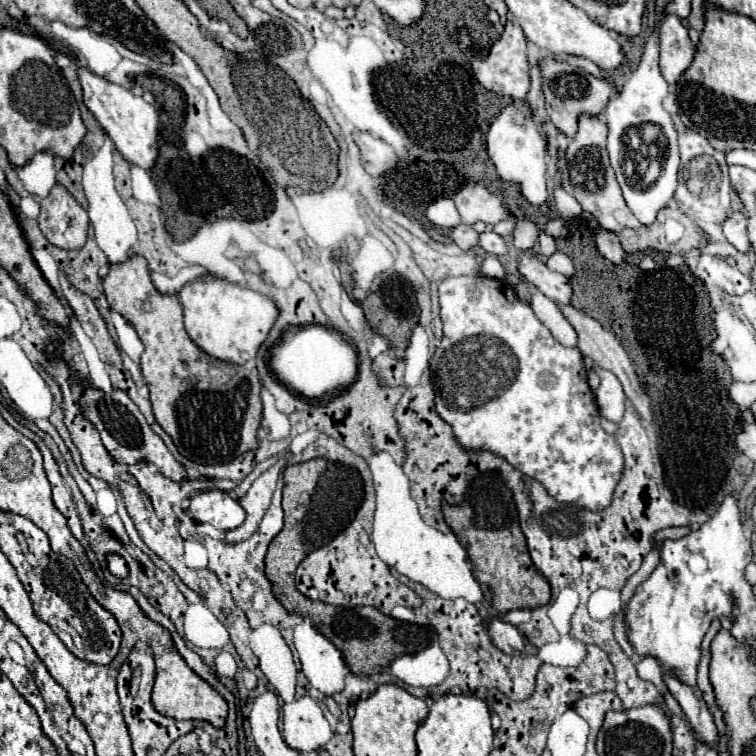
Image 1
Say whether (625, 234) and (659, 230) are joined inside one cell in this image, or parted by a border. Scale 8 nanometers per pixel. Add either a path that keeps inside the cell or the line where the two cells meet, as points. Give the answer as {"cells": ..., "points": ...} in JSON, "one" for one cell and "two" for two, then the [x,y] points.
{"cells":"one","points":[[640,242]]}

